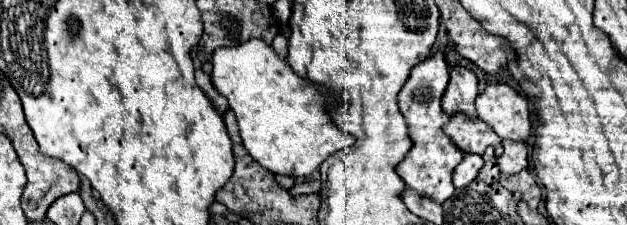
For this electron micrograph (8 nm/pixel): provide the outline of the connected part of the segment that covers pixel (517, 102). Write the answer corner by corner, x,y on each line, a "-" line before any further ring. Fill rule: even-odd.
488,84
476,98
476,112
500,138
528,140
530,136
528,102
508,84

